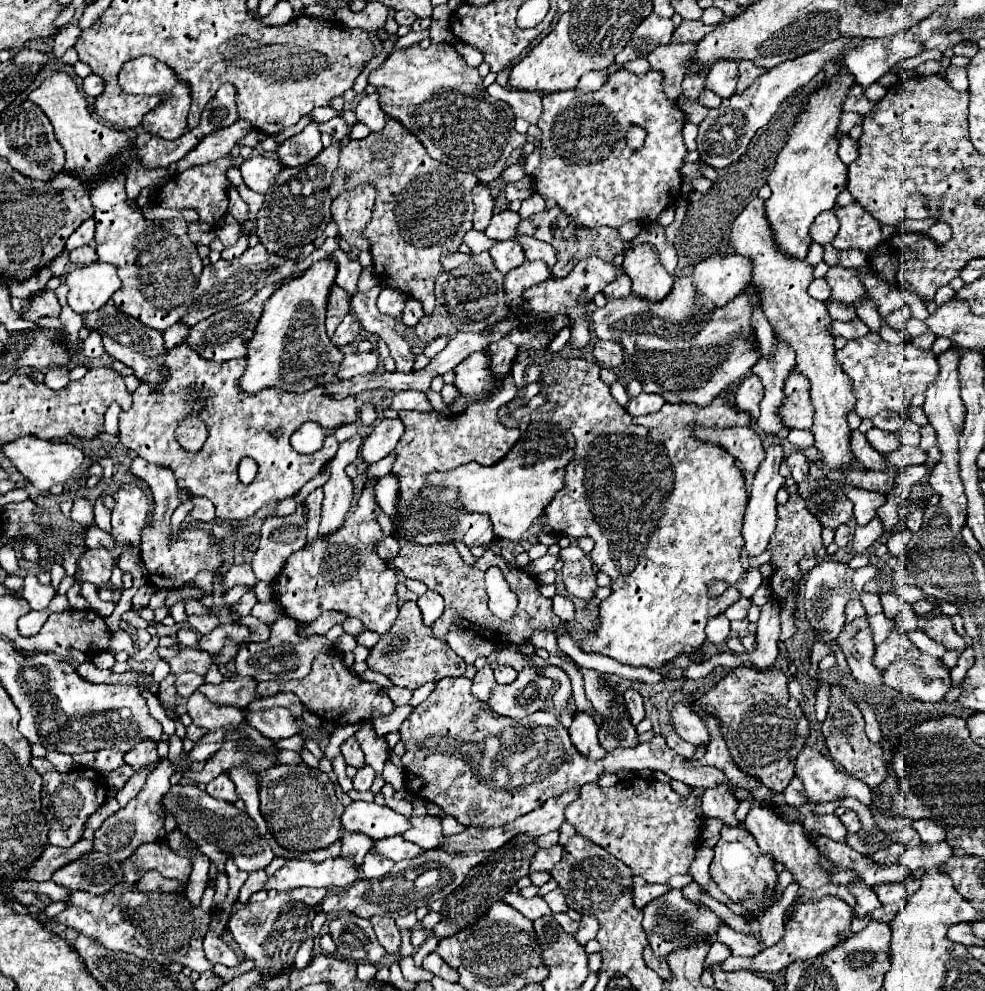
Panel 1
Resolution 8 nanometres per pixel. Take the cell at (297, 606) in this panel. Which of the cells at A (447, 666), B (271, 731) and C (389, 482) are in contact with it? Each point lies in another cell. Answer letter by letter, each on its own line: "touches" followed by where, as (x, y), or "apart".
A: touches (394, 621)
B: apart
C: touches (375, 497)

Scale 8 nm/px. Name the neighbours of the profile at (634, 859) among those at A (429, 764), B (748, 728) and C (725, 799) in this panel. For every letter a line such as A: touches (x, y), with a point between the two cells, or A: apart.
A: touches (588, 782)
B: apart
C: touches (698, 808)

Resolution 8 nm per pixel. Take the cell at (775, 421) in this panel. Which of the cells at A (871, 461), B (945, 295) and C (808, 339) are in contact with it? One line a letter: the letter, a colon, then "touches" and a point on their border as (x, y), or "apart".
A: apart
B: apart
C: touches (792, 352)

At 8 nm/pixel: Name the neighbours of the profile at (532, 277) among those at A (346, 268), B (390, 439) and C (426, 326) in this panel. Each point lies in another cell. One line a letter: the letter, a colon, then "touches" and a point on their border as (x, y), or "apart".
A: apart
B: apart
C: touches (504, 292)

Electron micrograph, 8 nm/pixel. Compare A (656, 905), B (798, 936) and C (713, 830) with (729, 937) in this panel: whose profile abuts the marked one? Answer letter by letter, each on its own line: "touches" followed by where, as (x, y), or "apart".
A: touches (716, 930)
B: touches (748, 956)
C: apart

